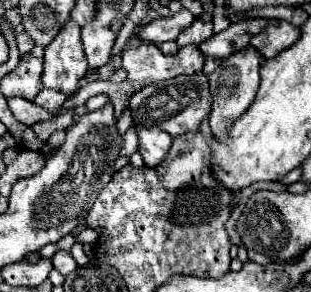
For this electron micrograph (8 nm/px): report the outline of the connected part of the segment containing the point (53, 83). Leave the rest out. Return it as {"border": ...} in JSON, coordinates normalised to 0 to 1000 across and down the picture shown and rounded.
{"border":[[[222,72],[145,161],[145,229],[132,284],[145,305],[235,325],[280,243],[286,236],[260,147],[260,99],[254,86],[241,86],[241,72]]]}

